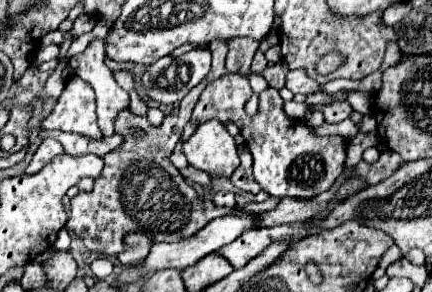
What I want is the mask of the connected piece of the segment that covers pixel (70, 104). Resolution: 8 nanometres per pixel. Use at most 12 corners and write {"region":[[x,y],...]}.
{"region":[[68,78],[42,128],[102,138],[94,92]]}

